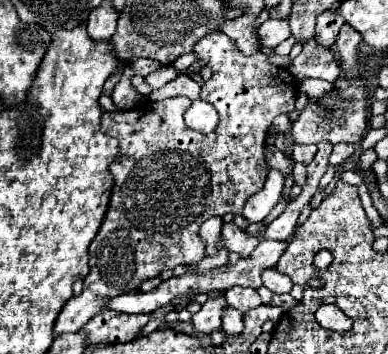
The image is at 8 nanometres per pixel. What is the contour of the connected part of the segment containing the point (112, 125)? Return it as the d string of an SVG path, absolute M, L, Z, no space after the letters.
M210 33L196 43L194 55L206 59L214 71L212 79L204 83L200 99L208 101L218 111L218 125L212 133L196 133L184 123L184 111L190 107L188 97L172 97L164 101L142 101L124 113L104 113L102 131L116 137L120 143L120 157L110 165L110 173L116 179L106 219L90 245L90 275L84 277L84 291L72 297L60 311L54 327L54 335L78 333L98 311L102 311L108 299L138 289L142 281L158 277L166 269L178 265L190 265L202 261L204 243L198 235L200 223L210 217L224 217L226 213L240 215L244 203L258 193L268 175L264 159L264 139L276 115L290 113L296 101L296 79L284 67L272 65L264 53L240 55L236 45L224 33Z

